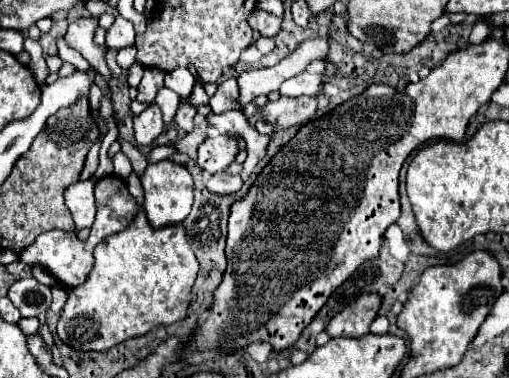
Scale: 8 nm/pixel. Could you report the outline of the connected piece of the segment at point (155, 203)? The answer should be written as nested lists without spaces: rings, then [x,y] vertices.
[[[172,161],[150,163],[140,181],[144,187],[144,211],[154,229],[182,223],[190,215],[194,201],[194,187],[192,187],[192,175],[186,171],[186,167]]]

